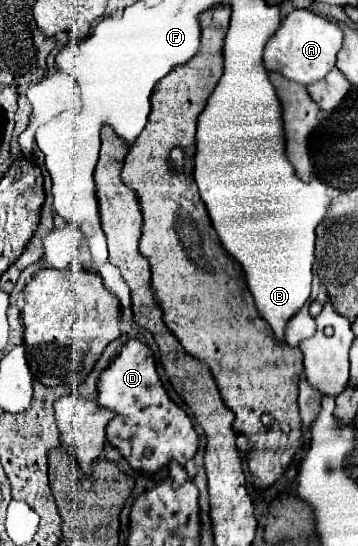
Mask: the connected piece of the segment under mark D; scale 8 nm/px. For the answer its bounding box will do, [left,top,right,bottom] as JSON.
[98,340,198,472]

